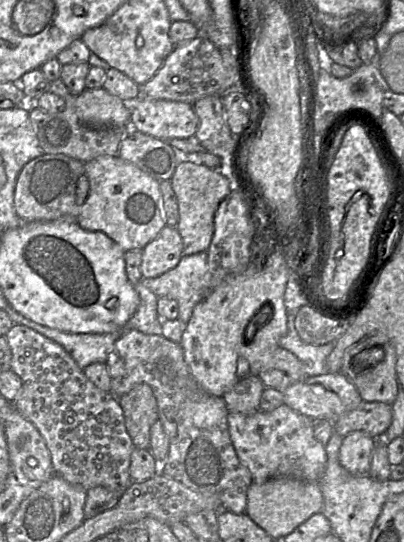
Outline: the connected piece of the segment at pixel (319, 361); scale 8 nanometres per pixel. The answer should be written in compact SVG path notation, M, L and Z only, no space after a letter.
M287 308L288 330L279 341L279 347L291 351L303 363L305 375L318 376L328 373L327 358L333 351L335 342L325 345L313 345L304 342L295 327L295 317L298 309Z

